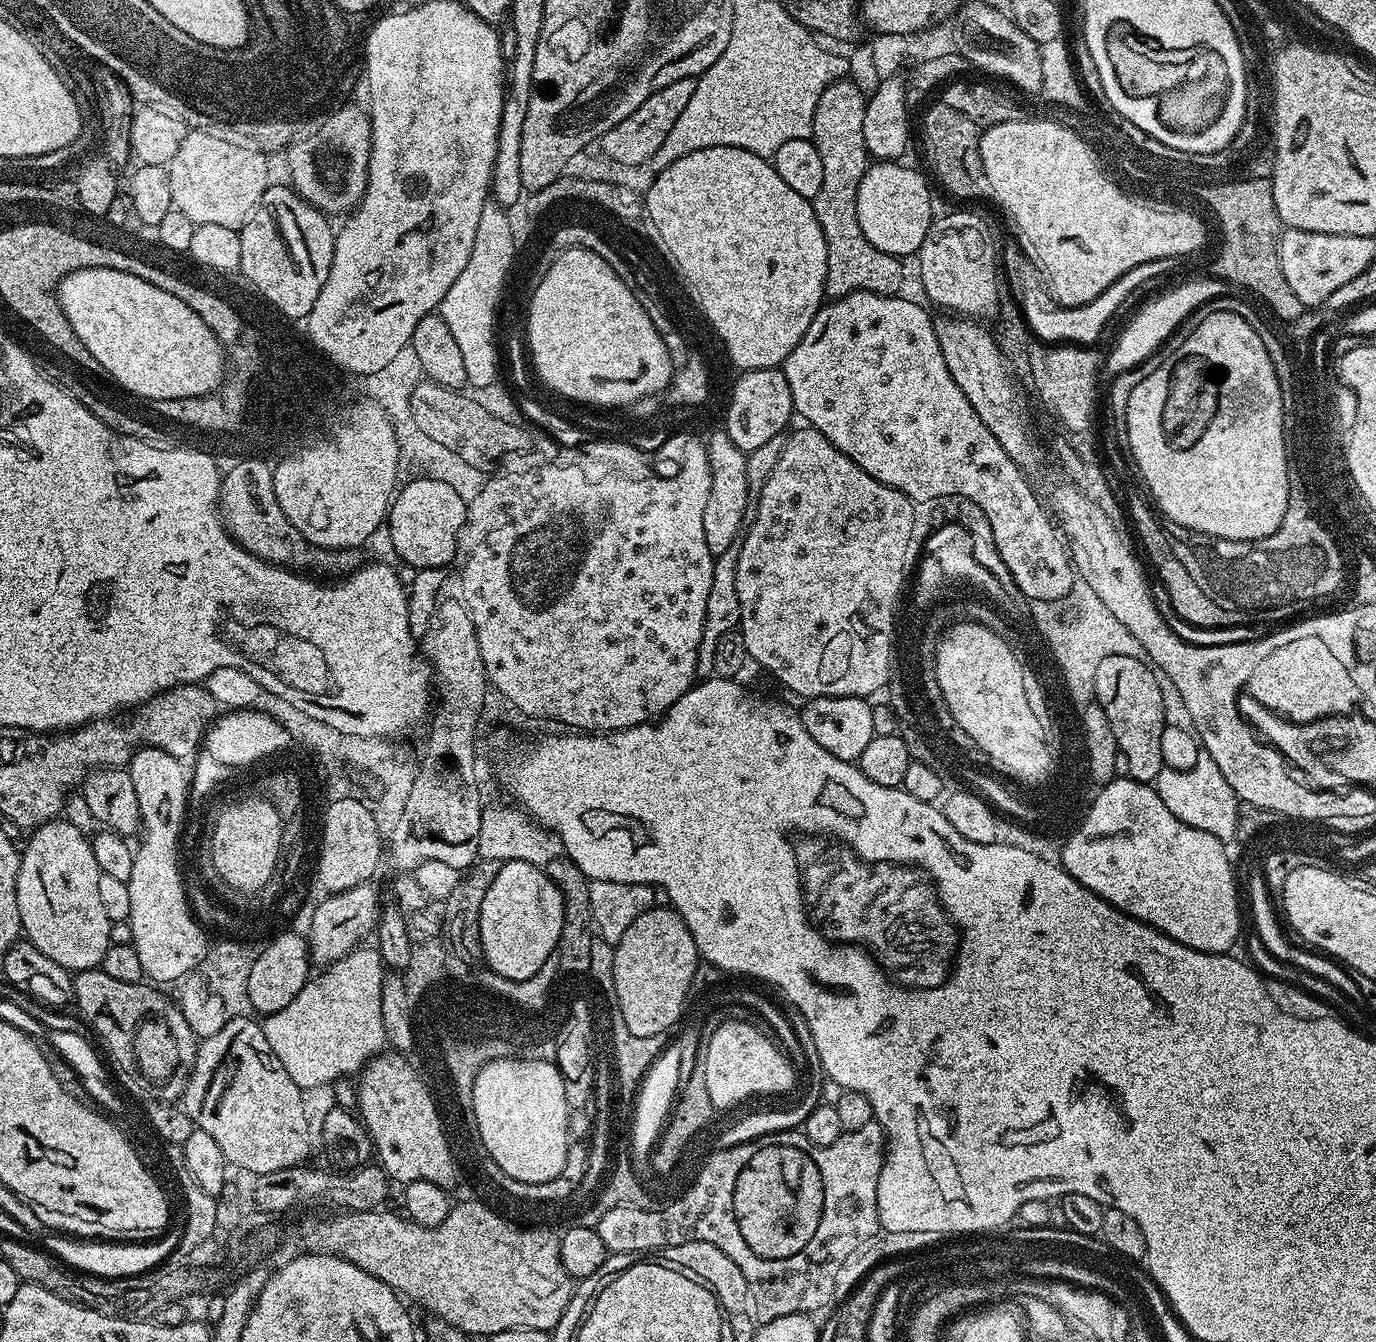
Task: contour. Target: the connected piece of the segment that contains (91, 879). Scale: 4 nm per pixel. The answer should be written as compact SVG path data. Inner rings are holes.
M65 818L47 820L27 837L28 845L23 845L20 854L20 869L16 893L18 894L18 914L20 926L26 940L37 947L42 954L52 958L58 966L67 968L72 974L87 968L99 968L106 954L113 921L108 918L108 908L100 897L102 873L98 862L94 862L91 839L76 824Z

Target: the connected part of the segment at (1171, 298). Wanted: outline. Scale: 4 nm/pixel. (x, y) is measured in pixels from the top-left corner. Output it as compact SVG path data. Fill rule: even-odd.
M1214 276L1205 277L1195 277L1181 281L1173 285L1173 288L1166 294L1144 303L1137 310L1136 314L1121 332L1108 358L1107 356L1105 357L1104 370L1105 372L1107 370L1109 377L1116 377L1120 373L1141 365L1141 363L1159 350L1161 345L1171 337L1175 329L1191 316L1195 309L1211 300L1227 297L1231 293L1232 288L1228 282ZM1184 288L1196 288L1196 292L1188 292L1188 296L1184 296Z

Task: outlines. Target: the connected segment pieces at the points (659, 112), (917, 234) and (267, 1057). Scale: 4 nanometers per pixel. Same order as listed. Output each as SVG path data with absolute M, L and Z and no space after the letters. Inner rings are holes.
M694 76L678 79L677 82L664 86L662 90L655 91L646 98L633 114L624 118L618 126L611 127L600 138L598 144L599 147L602 146L605 156L622 166L647 165L655 151L665 142L667 134L678 120L679 115L686 110L691 95L697 90L697 82L698 78Z
M872 162L858 186L858 226L866 234L870 246L878 246L886 254L897 258L915 257L922 242L926 242L926 230L934 219L932 192L928 180L920 172L907 168L904 162Z
M244 1014L234 1017L218 1034L205 1036L197 1043L196 1061L182 1094L182 1107L193 1125L206 1130L218 1142L225 1161L233 1169L241 1168L257 1177L274 1170L301 1167L312 1152L312 1136L308 1133L308 1112L304 1109L305 1093L286 1074L286 1066L278 1062L270 1042L266 1042L263 1027L246 1017Z

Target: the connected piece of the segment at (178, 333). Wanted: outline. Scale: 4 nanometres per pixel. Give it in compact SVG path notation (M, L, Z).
M90 268L79 269L70 273L61 281L58 289L58 297L65 317L69 319L74 332L82 340L86 349L98 358L98 362L105 368L109 377L116 379L122 387L128 392L133 392L136 396L145 396L148 402L162 401L164 399L194 398L195 396L213 395L225 383L226 380L226 348L219 338L211 332L202 318L191 309L183 300L176 298L174 294L167 293L166 290L159 289L158 286L152 286L150 282L143 281L142 278L134 274L124 273L118 269L108 268Z

